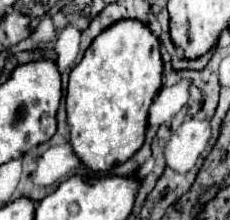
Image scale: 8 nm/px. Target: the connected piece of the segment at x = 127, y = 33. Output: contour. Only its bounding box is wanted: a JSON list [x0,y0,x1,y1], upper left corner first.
[66,19,164,171]

